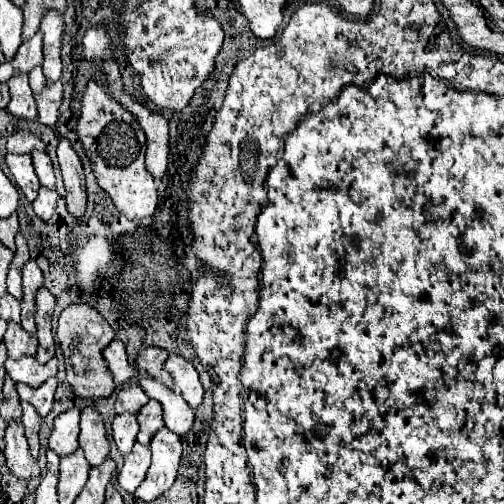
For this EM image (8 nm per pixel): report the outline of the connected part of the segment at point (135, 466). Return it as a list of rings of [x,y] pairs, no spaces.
[[[136,442],[132,452],[124,456],[124,468],[118,474],[120,488],[132,494],[144,482],[148,468],[150,468],[150,448]]]

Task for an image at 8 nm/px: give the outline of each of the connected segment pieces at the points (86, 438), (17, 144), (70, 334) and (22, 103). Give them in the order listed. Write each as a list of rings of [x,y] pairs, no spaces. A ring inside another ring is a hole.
[[[84,408],[80,428],[82,428],[80,448],[84,450],[86,460],[92,466],[100,466],[108,458],[108,450],[110,450],[102,416],[92,408]]]
[[[14,132],[6,144],[10,154],[30,154],[32,150],[46,150],[46,144],[30,132]]]
[[[72,304],[68,306],[58,320],[58,340],[66,362],[66,380],[72,392],[78,398],[108,398],[114,392],[114,382],[110,380],[110,372],[106,372],[106,362],[102,360],[102,348],[110,344],[114,338],[114,330],[88,304]]]
[[[18,74],[10,78],[8,86],[10,86],[10,96],[12,96],[8,104],[8,112],[16,118],[36,120],[36,104],[28,86],[28,74]]]

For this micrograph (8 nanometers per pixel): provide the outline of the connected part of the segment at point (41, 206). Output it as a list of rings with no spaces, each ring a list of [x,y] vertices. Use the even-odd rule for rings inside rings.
[[[40,188],[38,192],[38,198],[34,200],[34,212],[40,220],[48,222],[54,214],[54,208],[56,208],[56,200],[58,200],[58,194],[56,190],[50,190],[50,188]]]

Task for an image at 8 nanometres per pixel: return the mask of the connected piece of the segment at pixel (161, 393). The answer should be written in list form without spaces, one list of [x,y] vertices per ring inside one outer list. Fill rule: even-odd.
[[[140,378],[138,384],[146,392],[146,396],[150,396],[150,398],[154,398],[154,400],[158,400],[162,404],[164,420],[166,420],[168,430],[182,436],[192,428],[194,410],[182,400],[182,396],[174,394],[172,390],[168,390],[166,386],[162,386],[160,382],[156,382],[152,378]]]

